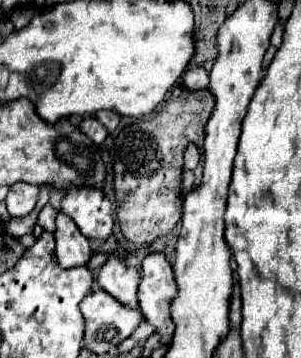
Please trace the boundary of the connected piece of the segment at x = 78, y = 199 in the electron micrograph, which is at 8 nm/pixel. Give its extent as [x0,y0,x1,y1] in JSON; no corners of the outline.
[60,188,112,240]

